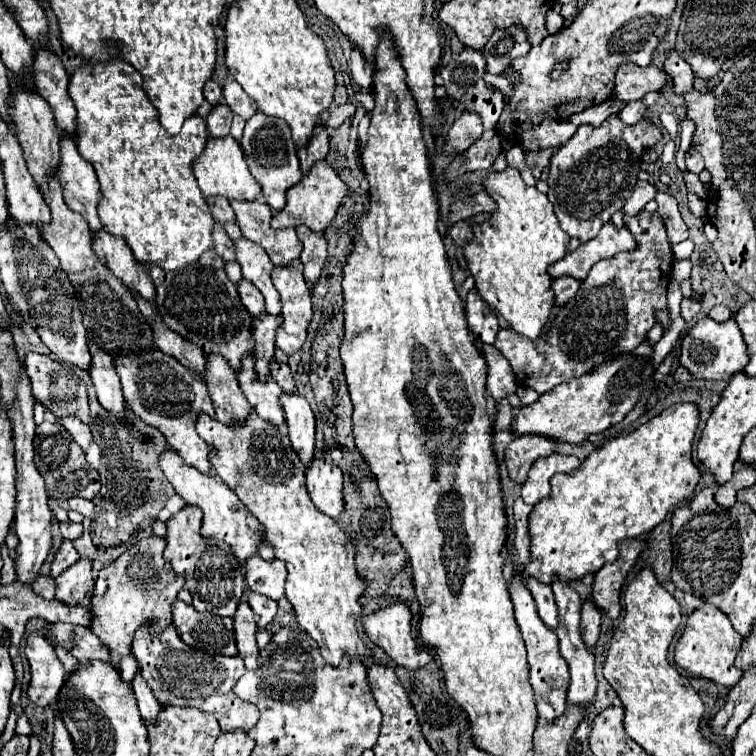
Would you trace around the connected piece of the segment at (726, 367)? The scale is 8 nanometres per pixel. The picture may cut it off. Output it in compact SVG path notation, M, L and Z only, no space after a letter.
M710 317L700 319L690 333L682 341L682 355L680 365L686 367L698 379L724 379L728 381L734 373L742 371L748 365L748 349L734 319L718 323Z

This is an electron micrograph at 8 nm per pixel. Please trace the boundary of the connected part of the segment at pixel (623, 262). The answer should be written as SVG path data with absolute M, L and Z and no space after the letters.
M642 211L636 217L626 217L626 225L630 233L636 233L636 249L596 263L574 299L556 311L550 323L550 357L546 357L546 345L542 341L532 343L512 329L498 331L494 347L510 361L518 385L546 393L562 381L580 377L606 359L614 359L618 353L634 351L654 327L656 311L666 307L666 287L674 253L660 215Z

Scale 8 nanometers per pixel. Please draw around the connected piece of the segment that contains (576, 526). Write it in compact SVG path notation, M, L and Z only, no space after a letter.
M676 403L664 409L660 415L640 425L628 435L614 437L602 447L594 449L582 465L572 473L558 473L552 477L550 499L540 501L530 515L530 551L532 559L526 565L526 575L536 575L538 581L550 583L554 575L566 579L582 579L588 571L598 571L604 563L618 559L618 541L640 537L660 525L672 507L686 501L696 483L702 479L700 469L692 461L692 441L698 429L698 405Z

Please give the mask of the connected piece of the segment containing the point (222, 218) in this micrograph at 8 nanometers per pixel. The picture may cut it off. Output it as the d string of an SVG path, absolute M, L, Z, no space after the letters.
M212 197L212 199L208 199L208 207L210 207L210 211L212 211L214 219L216 219L220 225L226 225L226 223L234 223L234 221L236 221L234 209L230 207L228 199Z

